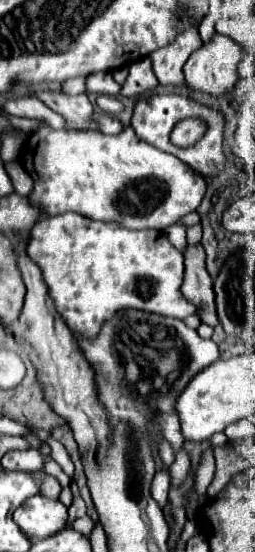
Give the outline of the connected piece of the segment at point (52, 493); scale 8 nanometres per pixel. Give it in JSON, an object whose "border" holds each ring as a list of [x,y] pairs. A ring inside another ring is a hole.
{"border":[[[37,471],[35,475],[37,475],[37,479],[41,479],[41,491],[39,491],[39,495],[45,495],[49,499],[59,499],[61,485],[57,483],[57,479],[51,477],[51,475],[47,475],[45,471]]]}

